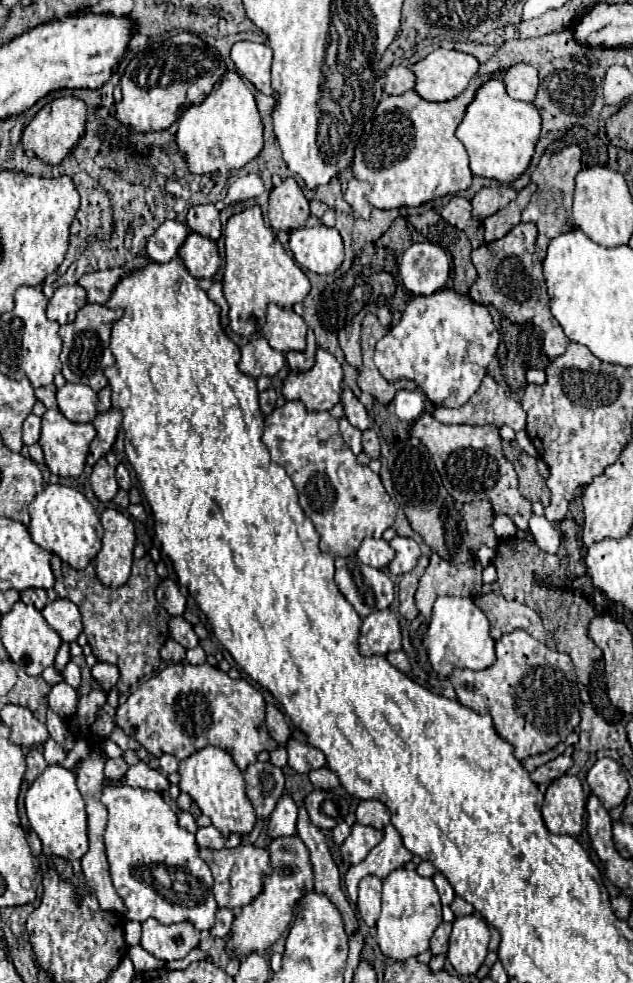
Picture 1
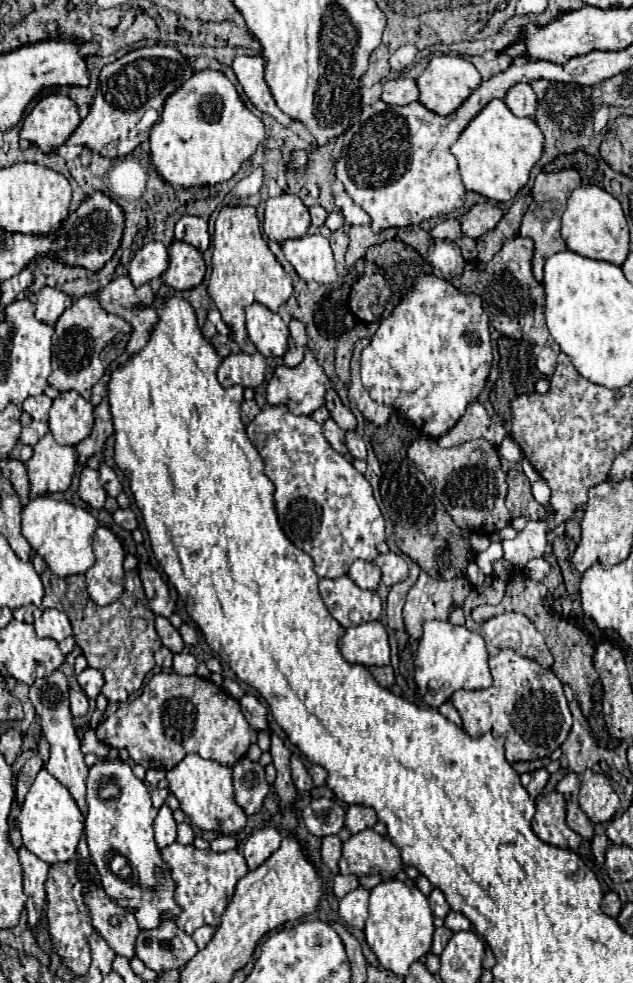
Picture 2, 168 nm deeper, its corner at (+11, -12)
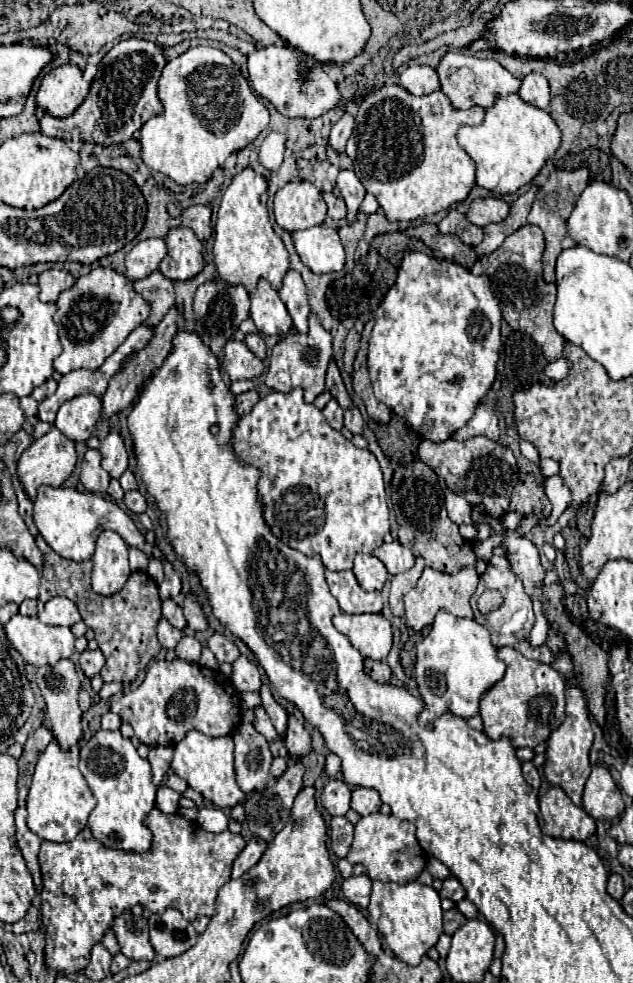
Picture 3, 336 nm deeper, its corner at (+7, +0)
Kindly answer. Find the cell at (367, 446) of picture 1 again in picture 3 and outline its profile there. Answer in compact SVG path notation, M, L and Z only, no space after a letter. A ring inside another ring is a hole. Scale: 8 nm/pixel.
M350 407L344 411L344 427L348 431L352 431L354 435L360 435L362 433L362 427L364 427L364 419L358 411L358 407Z

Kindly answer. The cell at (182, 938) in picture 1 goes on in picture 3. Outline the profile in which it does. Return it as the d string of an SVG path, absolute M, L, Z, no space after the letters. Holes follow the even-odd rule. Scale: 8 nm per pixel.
M166 909L162 915L152 915L150 919L150 943L154 945L158 957L176 957L188 951L198 933L192 923L182 917L176 909Z

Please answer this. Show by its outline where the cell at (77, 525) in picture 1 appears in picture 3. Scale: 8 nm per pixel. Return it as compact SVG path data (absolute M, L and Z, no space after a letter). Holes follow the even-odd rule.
M42 485L38 487L38 497L34 501L34 523L40 531L40 535L46 539L46 543L64 559L72 561L88 561L94 555L96 537L102 529L110 529L120 533L120 537L130 545L142 549L146 555L162 557L162 553L148 545L140 531L136 529L134 521L122 511L114 501L106 501L104 497L98 497L94 493L80 493L78 489L68 487L50 487Z

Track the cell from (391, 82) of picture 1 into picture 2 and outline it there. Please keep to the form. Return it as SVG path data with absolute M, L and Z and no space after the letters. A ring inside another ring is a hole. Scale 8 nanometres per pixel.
M398 77L384 83L382 101L388 105L408 105L418 99L418 87L414 79Z

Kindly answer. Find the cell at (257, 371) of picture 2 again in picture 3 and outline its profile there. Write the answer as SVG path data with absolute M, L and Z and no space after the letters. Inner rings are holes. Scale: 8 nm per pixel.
M230 339L224 347L224 371L228 373L230 381L238 379L256 379L264 371L262 361L246 347L244 341Z

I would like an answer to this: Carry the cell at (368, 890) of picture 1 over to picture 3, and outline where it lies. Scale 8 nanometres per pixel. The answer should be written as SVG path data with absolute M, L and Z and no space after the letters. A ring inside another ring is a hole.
M362 873L358 877L348 877L344 883L342 883L342 891L344 891L344 897L354 903L356 907L368 907L368 901L370 901L370 889L372 889L372 879Z

